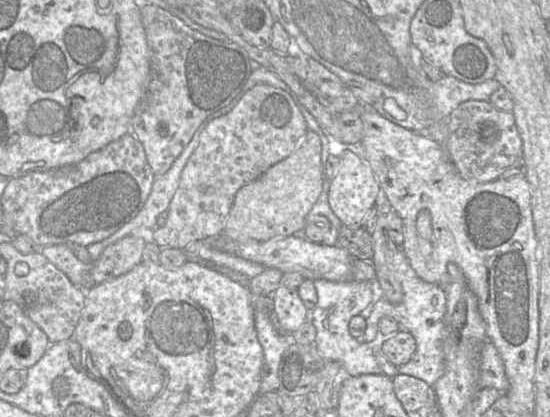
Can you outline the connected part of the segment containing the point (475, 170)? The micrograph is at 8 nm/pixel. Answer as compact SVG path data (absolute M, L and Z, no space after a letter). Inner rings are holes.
M468 100L453 110L447 119L446 152L459 174L471 182L499 179L517 160L523 158L523 145L512 111L502 111L489 101Z

